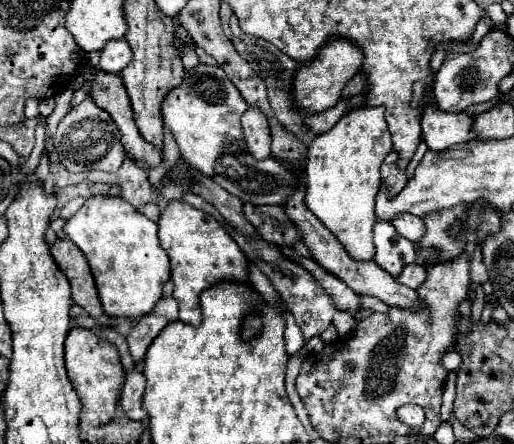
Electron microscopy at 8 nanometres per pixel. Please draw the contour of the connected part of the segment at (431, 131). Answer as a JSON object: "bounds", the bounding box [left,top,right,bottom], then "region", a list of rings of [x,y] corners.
{"bounds":[422,105,474,151],"region":[[[430,105],[422,113],[422,137],[428,149],[444,151],[454,143],[464,143],[474,139],[472,131],[474,117],[464,113],[446,113],[436,105]]]}

